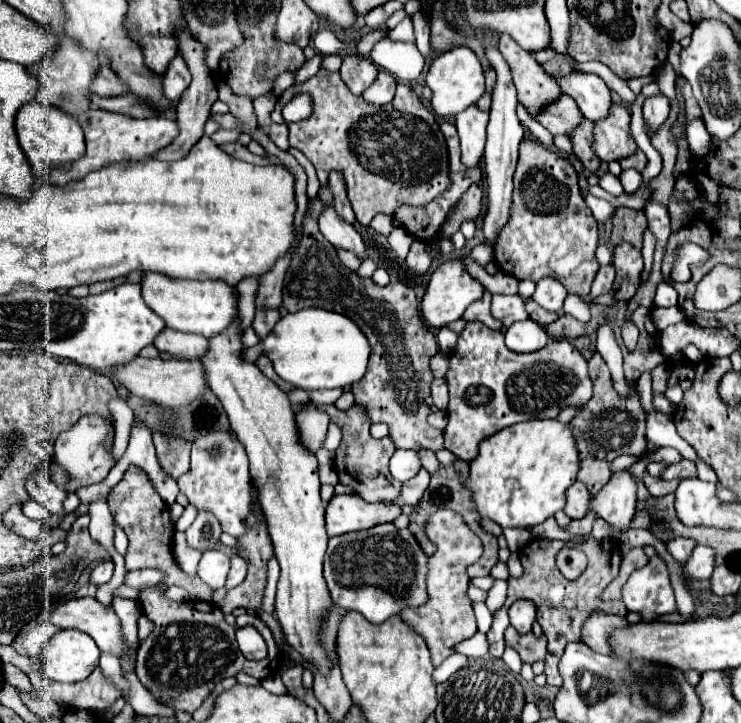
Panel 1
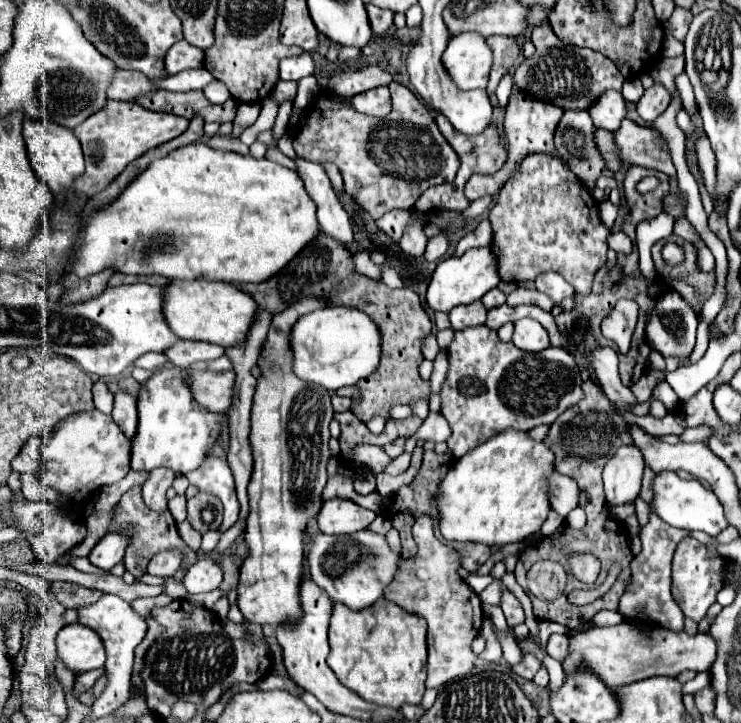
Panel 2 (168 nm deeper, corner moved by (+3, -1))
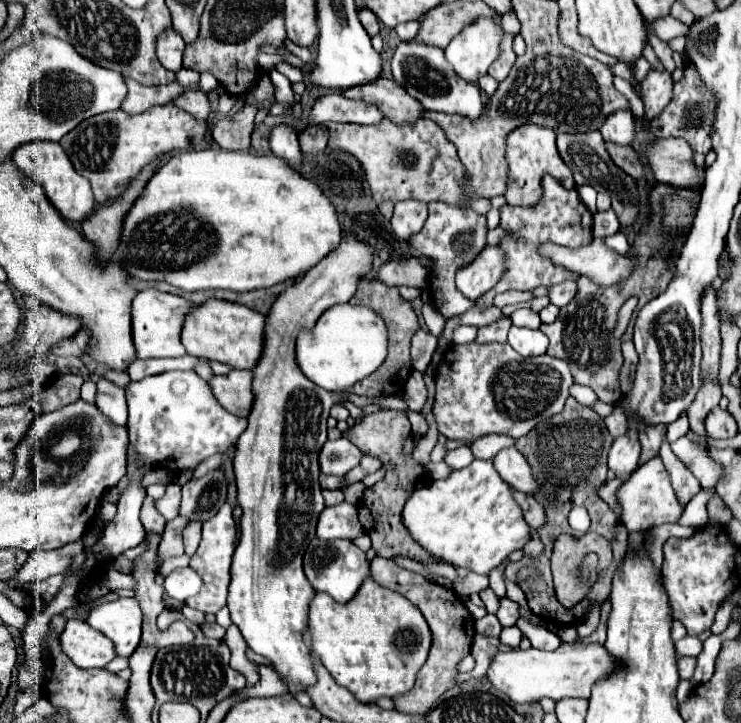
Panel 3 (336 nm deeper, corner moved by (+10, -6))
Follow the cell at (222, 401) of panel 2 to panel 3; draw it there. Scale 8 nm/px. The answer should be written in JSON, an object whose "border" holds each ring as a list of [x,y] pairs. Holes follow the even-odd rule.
{"border":[[[231,371],[229,375],[213,375],[207,383],[217,403],[237,417],[247,417],[253,403],[251,393],[251,371]]]}

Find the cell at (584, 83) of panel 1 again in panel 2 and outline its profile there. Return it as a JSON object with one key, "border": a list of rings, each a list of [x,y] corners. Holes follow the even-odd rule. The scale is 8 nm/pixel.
{"border":[[[608,90],[608,94],[604,94],[604,98],[600,98],[600,102],[596,102],[596,106],[590,110],[590,116],[598,128],[614,132],[620,128],[626,112],[628,108],[624,96],[616,90]]]}

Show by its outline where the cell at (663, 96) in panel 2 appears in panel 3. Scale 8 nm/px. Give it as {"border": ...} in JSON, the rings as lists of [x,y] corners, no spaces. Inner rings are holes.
{"border":[[[651,69],[647,77],[641,81],[641,99],[645,105],[645,117],[655,119],[663,107],[671,101],[673,95],[673,79],[671,75],[661,69]]]}

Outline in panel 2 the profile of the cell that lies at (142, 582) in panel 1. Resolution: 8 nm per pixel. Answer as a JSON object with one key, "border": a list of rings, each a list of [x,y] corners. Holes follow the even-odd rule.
{"border":[[[176,548],[162,550],[150,560],[148,574],[152,574],[152,576],[172,576],[180,568],[182,560],[184,560],[184,554],[180,550],[176,550]]]}

